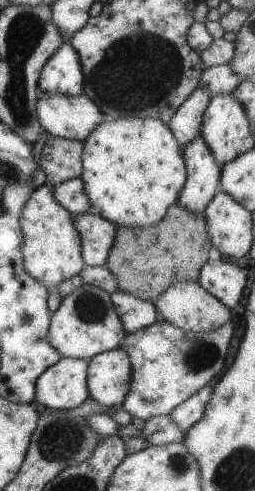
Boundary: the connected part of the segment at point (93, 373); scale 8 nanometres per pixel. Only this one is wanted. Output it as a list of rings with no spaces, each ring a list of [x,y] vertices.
[[[119,348],[104,351],[89,360],[87,387],[90,398],[117,409],[129,393],[131,383],[129,355]]]

